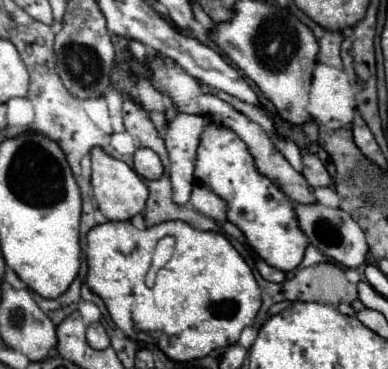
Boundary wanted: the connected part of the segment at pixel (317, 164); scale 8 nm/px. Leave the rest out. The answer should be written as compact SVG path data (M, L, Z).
M303 155L303 177L307 179L307 183L317 189L317 187L331 187L331 177L329 171L325 169L325 165L319 161L317 155Z

